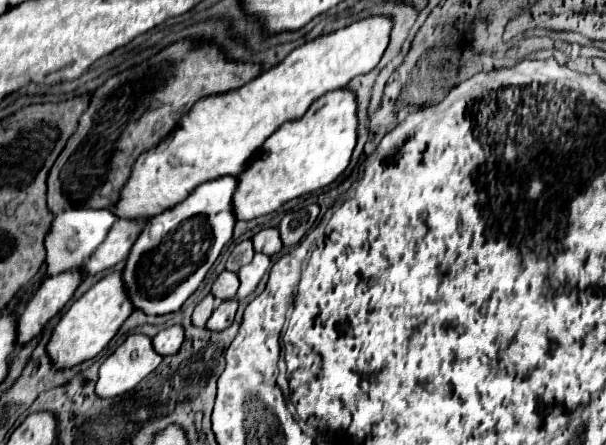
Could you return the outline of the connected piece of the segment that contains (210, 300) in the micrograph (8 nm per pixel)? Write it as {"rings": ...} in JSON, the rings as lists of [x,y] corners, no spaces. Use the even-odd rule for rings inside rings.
{"rings":[[[206,295],[206,297],[196,305],[196,309],[194,309],[194,313],[192,313],[192,325],[204,327],[206,321],[208,321],[208,317],[212,315],[212,311],[214,311],[214,297],[212,297],[212,295]]]}

